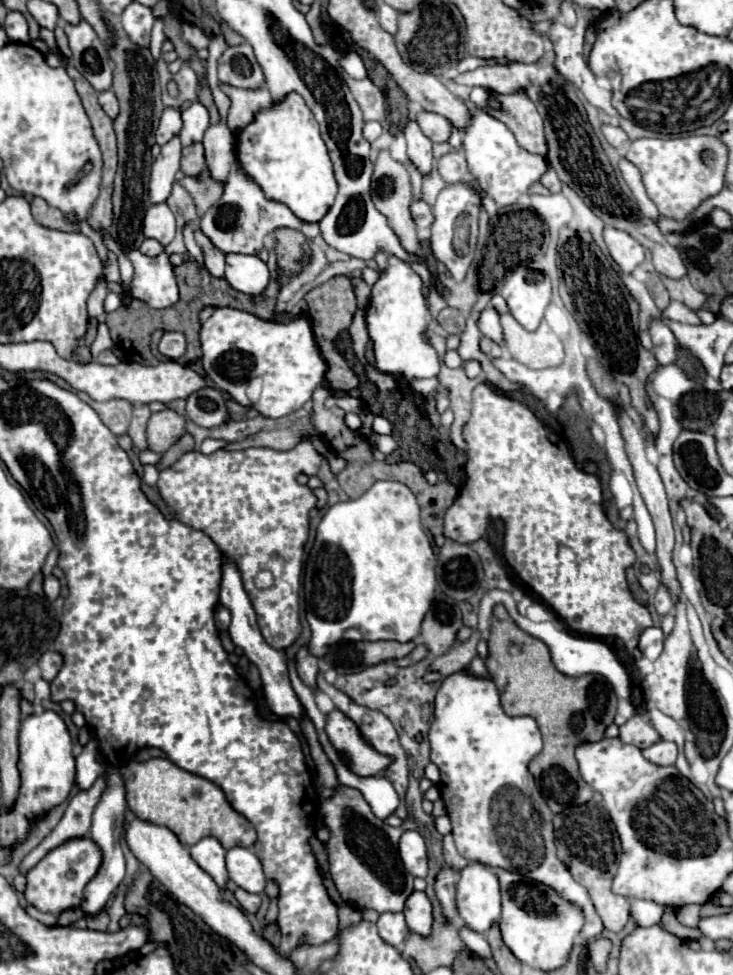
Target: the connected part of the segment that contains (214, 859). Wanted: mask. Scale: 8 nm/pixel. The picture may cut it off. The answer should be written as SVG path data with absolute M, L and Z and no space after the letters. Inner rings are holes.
M206 837L198 841L196 845L190 847L190 855L200 865L200 869L204 869L214 881L218 881L218 887L226 889L230 885L226 863L224 863L226 849L218 843L218 839Z

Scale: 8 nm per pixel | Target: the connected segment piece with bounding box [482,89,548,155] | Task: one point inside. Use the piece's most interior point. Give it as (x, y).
(517, 112)

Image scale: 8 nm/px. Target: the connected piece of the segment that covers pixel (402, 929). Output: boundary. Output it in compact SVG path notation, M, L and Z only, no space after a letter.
M382 913L380 919L378 919L380 937L396 949L400 949L400 945L404 943L408 931L410 929L404 921L404 913Z

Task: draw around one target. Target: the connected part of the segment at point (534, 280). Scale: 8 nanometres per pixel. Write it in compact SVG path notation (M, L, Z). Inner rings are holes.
M540 263L520 265L506 275L500 295L506 299L510 315L526 331L536 331L552 299L550 277Z

